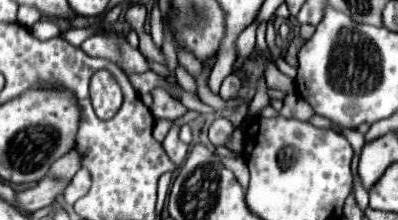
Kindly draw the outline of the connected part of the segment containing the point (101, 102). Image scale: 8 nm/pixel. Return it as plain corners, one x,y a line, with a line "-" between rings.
106,70
92,76
90,96
96,115
102,120
112,118
123,102
121,88
118,88
116,80

